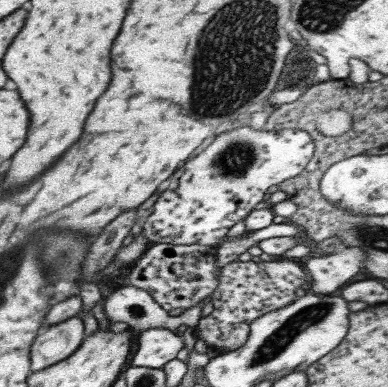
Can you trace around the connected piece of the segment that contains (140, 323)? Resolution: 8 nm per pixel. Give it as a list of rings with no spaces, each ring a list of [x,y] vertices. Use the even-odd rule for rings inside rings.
[[[125,285],[118,287],[111,291],[105,298],[103,306],[103,313],[105,314],[108,322],[126,322],[128,329],[133,333],[137,334],[141,330],[160,327],[166,328],[173,333],[180,335],[177,332],[177,327],[184,326],[193,327],[197,326],[200,316],[200,308],[198,306],[194,306],[194,308],[187,308],[182,313],[176,316],[169,316],[167,311],[160,308],[158,303],[150,297],[150,293],[148,291],[144,291],[136,286]]]

